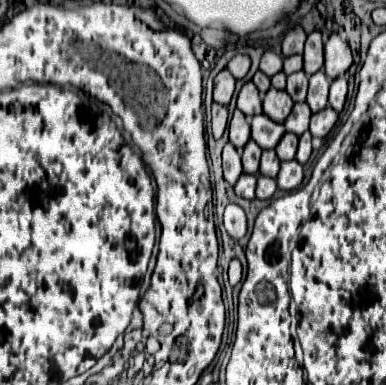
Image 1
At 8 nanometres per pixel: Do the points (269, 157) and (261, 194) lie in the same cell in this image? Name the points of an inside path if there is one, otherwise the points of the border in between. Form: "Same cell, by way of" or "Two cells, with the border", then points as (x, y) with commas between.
Two cells, with the border (259, 173), (262, 176), (267, 176), (268, 178), (276, 179)

